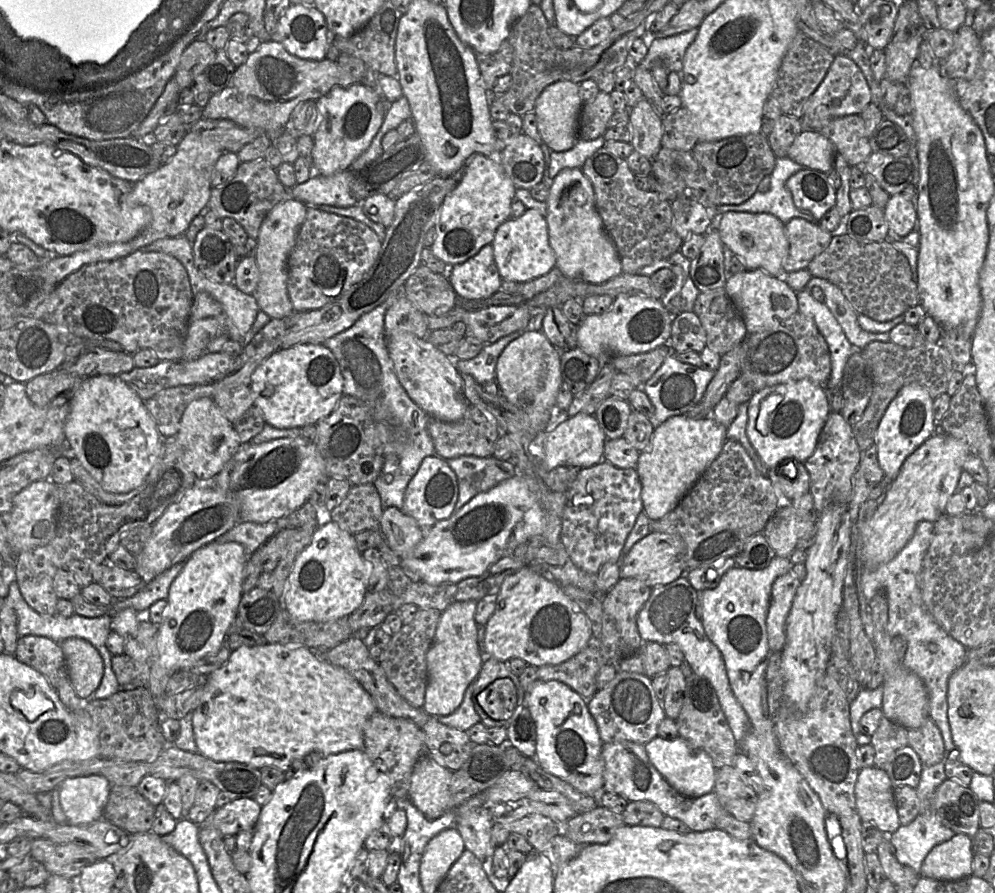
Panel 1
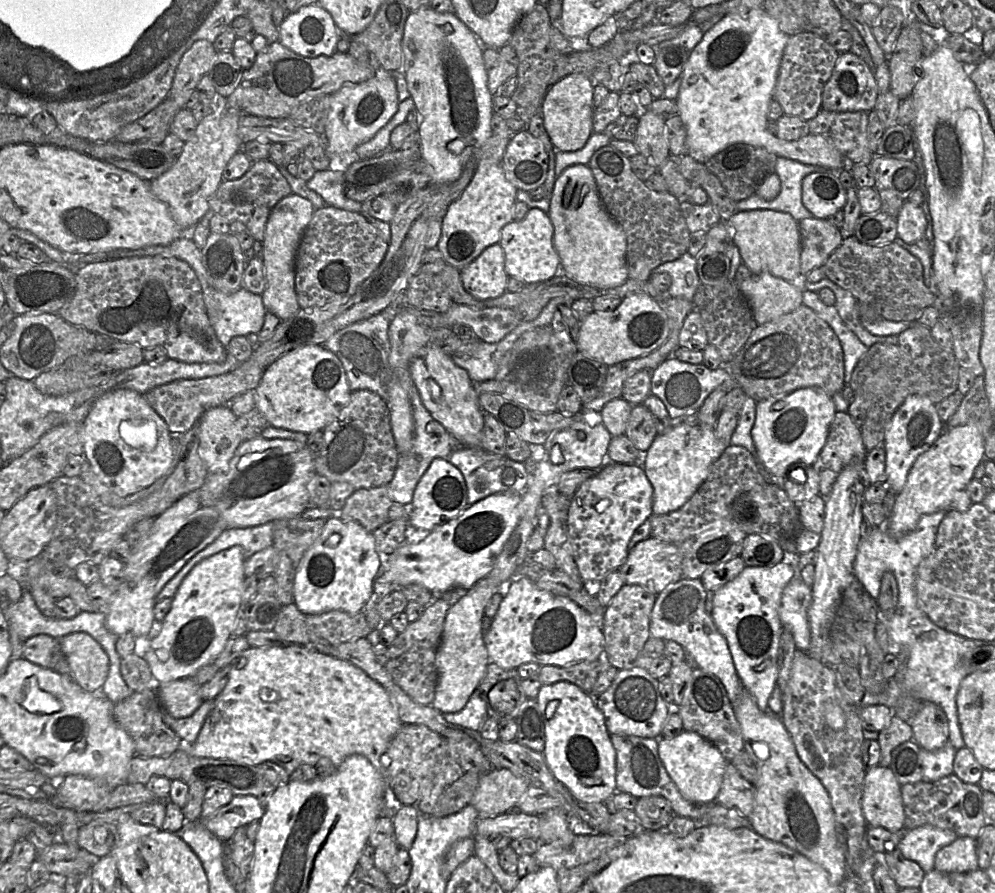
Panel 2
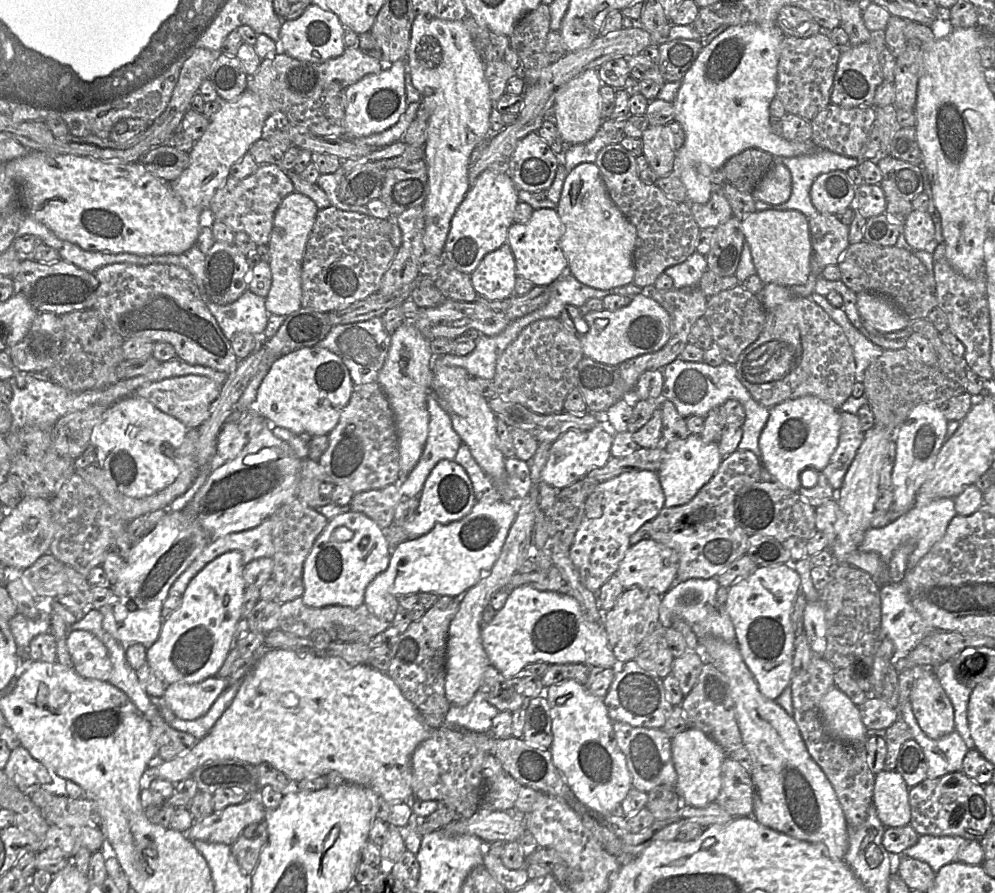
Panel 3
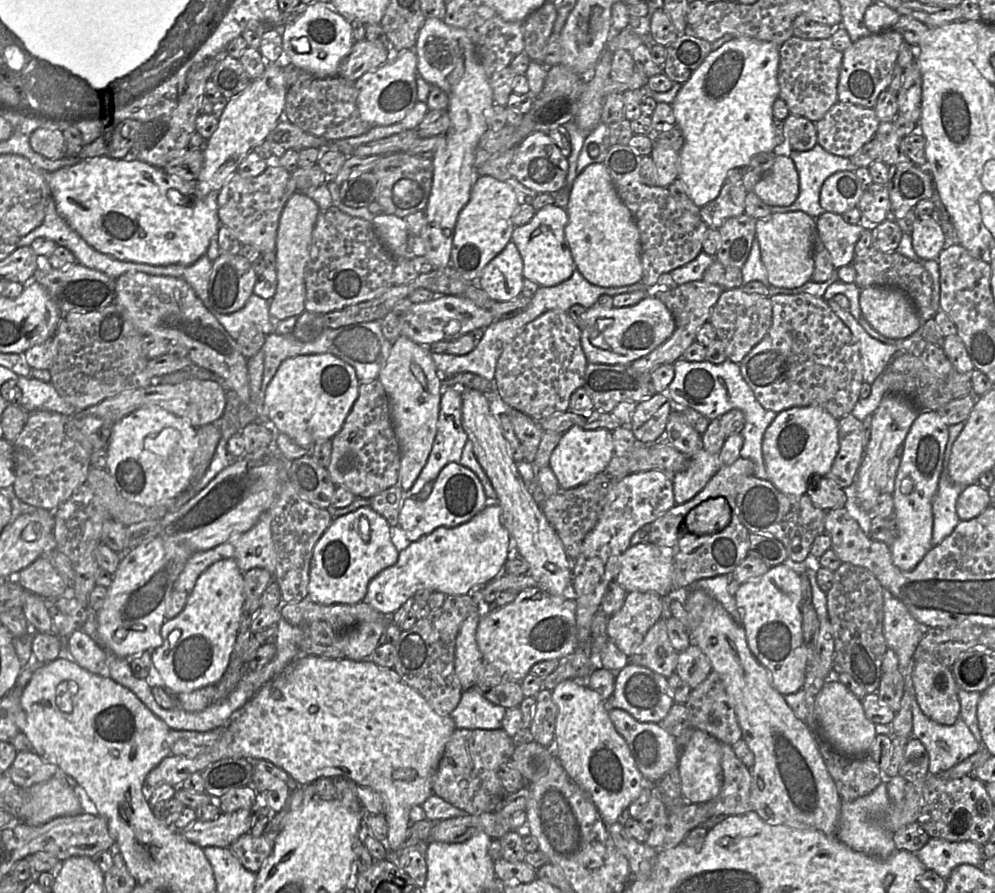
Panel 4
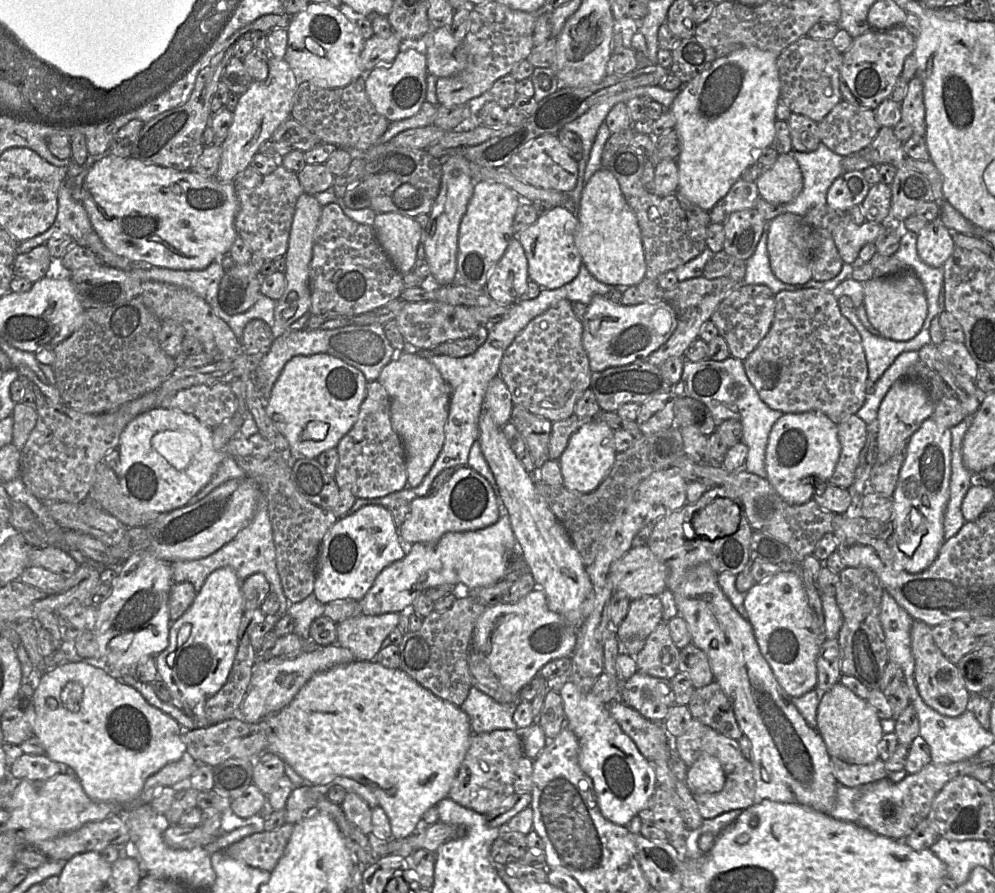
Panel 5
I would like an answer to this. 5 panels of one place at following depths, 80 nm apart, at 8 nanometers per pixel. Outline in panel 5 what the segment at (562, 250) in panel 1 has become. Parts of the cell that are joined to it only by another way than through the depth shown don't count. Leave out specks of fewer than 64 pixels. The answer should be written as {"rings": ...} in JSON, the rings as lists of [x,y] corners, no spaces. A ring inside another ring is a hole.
{"rings":[[[608,168],[596,171],[585,184],[577,219],[575,240],[582,264],[598,281],[608,285],[632,286],[646,278],[647,266],[638,220]]]}

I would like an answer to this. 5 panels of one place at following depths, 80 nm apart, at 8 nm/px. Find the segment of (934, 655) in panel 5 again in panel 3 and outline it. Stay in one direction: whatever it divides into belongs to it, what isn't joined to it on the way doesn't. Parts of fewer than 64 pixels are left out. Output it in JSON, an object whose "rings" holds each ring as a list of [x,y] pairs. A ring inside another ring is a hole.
{"rings":[[[934,671],[924,672],[914,685],[910,696],[913,714],[922,731],[931,739],[940,739],[955,730],[954,708]]]}

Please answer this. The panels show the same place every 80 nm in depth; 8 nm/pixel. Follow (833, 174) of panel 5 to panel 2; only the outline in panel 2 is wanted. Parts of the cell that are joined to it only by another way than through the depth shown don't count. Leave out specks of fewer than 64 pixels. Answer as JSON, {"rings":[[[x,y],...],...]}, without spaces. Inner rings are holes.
{"rings":[[[777,157],[775,170],[781,182],[781,190],[774,200],[764,200],[758,195],[737,202],[737,212],[752,210],[773,210],[790,214],[796,221],[811,218],[813,215],[802,203],[802,180],[815,172],[827,171],[825,168],[806,165],[787,158]]]}

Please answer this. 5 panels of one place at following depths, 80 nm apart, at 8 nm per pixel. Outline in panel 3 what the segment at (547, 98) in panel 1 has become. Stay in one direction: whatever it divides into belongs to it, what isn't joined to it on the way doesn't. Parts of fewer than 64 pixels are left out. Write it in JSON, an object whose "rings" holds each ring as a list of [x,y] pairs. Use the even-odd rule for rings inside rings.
{"rings":[[[592,68],[571,79],[555,92],[553,117],[560,136],[567,145],[586,143],[600,129],[604,121],[599,92],[601,85],[598,68]]]}

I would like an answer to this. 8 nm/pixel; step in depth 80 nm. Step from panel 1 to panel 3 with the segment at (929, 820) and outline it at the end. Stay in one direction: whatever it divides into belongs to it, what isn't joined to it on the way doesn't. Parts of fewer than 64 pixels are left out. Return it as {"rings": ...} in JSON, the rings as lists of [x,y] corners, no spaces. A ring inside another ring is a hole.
{"rings":[[[921,835],[918,842],[906,849],[902,856],[927,863],[936,873],[941,867],[955,862],[957,852],[968,841],[955,836]]]}

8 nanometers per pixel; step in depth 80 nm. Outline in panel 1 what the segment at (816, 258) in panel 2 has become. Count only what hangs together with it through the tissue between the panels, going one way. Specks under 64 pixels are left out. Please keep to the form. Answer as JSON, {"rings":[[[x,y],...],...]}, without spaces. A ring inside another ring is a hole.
{"rings":[[[794,218],[784,223],[785,235],[789,242],[789,253],[783,262],[786,273],[804,270],[830,244],[832,233],[824,231],[818,223]]]}

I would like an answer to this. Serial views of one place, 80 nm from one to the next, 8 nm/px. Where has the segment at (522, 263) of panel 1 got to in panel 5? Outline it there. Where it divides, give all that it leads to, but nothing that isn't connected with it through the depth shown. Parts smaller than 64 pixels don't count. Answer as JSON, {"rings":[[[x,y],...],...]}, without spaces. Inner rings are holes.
{"rings":[[[554,206],[537,221],[516,234],[528,262],[529,280],[542,289],[557,289],[571,282],[579,273],[582,257],[576,245],[577,216],[563,206]]]}

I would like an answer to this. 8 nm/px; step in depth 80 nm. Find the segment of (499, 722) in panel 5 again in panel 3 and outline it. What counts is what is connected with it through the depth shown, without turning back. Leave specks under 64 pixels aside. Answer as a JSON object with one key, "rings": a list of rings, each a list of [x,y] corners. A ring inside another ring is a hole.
{"rings":[[[478,690],[467,705],[451,706],[444,717],[449,727],[489,733],[492,720],[498,713],[497,708],[491,705]]]}

